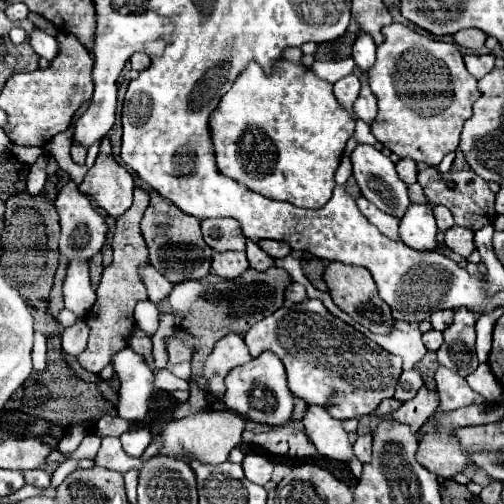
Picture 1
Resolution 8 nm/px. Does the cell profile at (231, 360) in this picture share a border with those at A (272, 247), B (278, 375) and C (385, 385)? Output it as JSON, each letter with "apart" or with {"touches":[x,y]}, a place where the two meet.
{"A":"apart","B":{"touches":[228,372]},"C":{"touches":[247,347]}}

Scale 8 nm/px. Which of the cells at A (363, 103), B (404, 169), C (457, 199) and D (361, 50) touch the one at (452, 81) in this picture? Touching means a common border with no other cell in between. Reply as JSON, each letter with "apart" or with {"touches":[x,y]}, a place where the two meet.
{"A":{"touches":[376,103]},"B":{"touches":[412,159]},"C":{"touches":[429,166]},"D":{"touches":[375,59]}}

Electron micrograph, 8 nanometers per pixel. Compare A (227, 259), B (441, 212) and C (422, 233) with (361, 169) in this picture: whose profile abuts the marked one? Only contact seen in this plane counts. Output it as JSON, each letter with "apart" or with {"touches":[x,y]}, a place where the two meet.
{"A":"apart","B":"apart","C":{"touches":[405,211]}}

